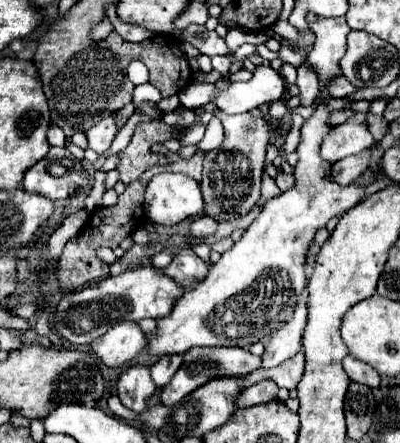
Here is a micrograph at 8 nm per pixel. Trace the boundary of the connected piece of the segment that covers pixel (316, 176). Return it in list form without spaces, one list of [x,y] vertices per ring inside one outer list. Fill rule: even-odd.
[[[319,17],[315,23],[311,23],[311,29],[315,33],[315,43],[311,47],[311,51],[307,53],[307,65],[317,73],[319,77],[319,85],[321,85],[321,101],[315,105],[313,115],[303,123],[301,127],[301,139],[299,139],[299,147],[297,147],[297,163],[293,167],[293,175],[295,175],[295,185],[287,191],[283,191],[281,195],[269,199],[261,211],[261,215],[247,227],[245,235],[235,241],[235,245],[225,251],[221,255],[221,259],[217,263],[211,265],[207,277],[203,281],[199,281],[199,285],[195,289],[185,291],[183,299],[179,299],[179,303],[175,303],[175,311],[171,311],[171,315],[167,315],[167,319],[159,321],[159,331],[147,333],[147,341],[149,341],[149,351],[153,355],[169,355],[169,353],[185,353],[191,347],[249,347],[257,341],[261,341],[263,337],[271,335],[273,331],[279,329],[281,323],[287,323],[287,319],[291,319],[293,311],[295,311],[295,303],[301,295],[301,291],[307,285],[307,251],[309,245],[315,237],[315,233],[319,229],[323,229],[327,225],[329,219],[341,215],[343,211],[347,211],[349,207],[353,207],[355,203],[359,203],[365,197],[365,189],[369,183],[349,183],[349,185],[339,185],[333,179],[329,179],[329,171],[331,171],[331,161],[325,161],[321,157],[321,143],[325,139],[325,135],[331,131],[329,125],[329,89],[327,85],[341,77],[341,57],[347,51],[345,39],[347,33],[351,31],[345,17],[333,17],[333,19],[323,19]]]

